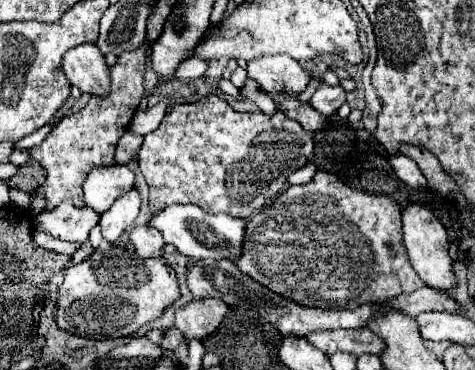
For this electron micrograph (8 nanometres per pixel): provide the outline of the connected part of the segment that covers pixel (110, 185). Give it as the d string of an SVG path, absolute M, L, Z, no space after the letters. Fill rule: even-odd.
M126 165L94 167L84 183L86 205L98 213L104 213L124 191L132 189L134 183L136 177Z

